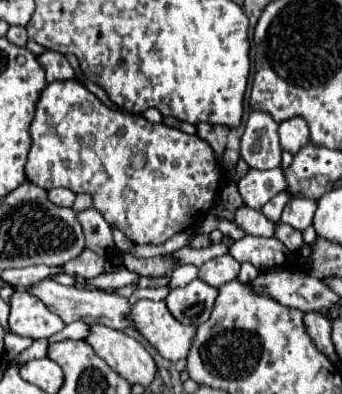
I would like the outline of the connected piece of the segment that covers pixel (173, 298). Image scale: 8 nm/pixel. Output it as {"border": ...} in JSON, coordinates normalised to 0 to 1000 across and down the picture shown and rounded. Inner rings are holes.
{"border":[[[576,706],[535,731],[506,731],[482,756],[482,772],[529,822],[582,827],[611,807],[629,756],[635,756],[635,731]]]}

